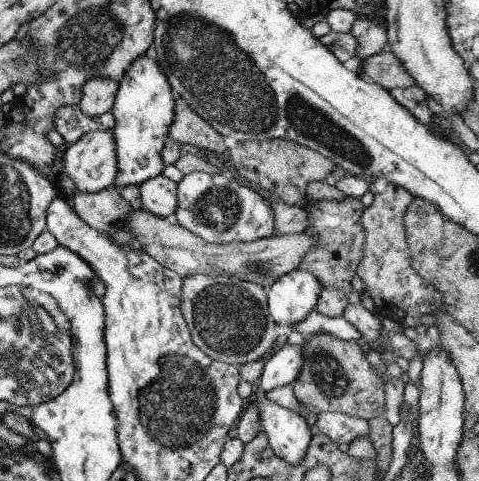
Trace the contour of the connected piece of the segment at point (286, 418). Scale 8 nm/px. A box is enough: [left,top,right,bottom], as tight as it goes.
[257,394,312,465]

